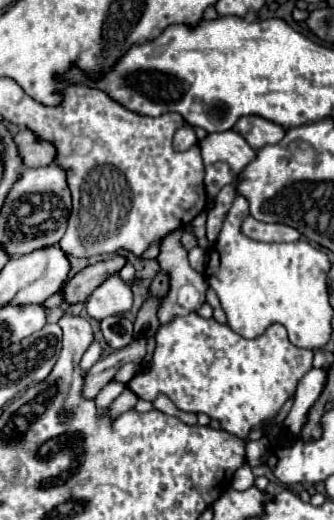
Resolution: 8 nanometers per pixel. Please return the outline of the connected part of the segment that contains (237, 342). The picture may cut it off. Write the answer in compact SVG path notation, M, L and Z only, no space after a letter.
M189 313L185 317L173 319L169 325L159 327L157 347L149 361L149 369L139 371L127 383L127 389L147 401L155 401L159 395L167 395L177 409L189 413L205 413L211 419L219 419L225 431L247 439L251 429L263 429L295 395L299 379L311 369L311 361L313 351L295 347L287 339L287 329L281 323L269 325L269 329L255 339L245 339L237 335L227 323L223 325L215 319L203 319L197 313Z

